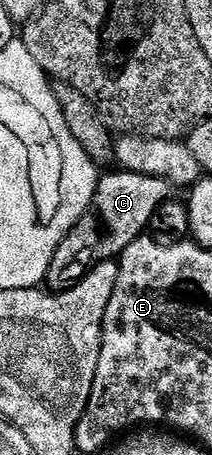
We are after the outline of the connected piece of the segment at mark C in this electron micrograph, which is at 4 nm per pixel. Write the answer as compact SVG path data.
M113 171L99 179L90 209L66 235L64 242L60 242L44 281L49 291L57 294L73 288L98 264L105 260L118 260L122 251L149 229L152 214L156 214L158 207L171 199L169 180L135 172Z

